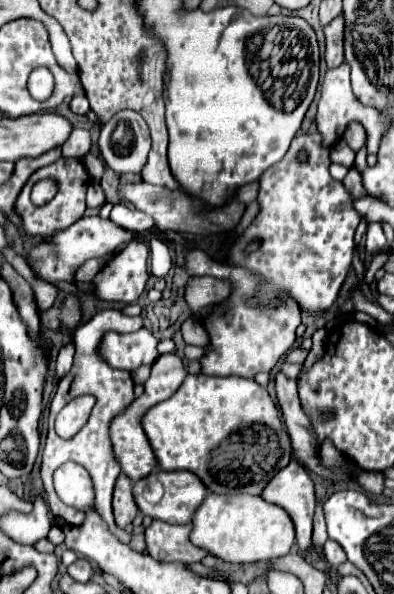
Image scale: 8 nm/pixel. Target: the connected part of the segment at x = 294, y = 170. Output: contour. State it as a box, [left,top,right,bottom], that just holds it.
[226,133,360,315]

